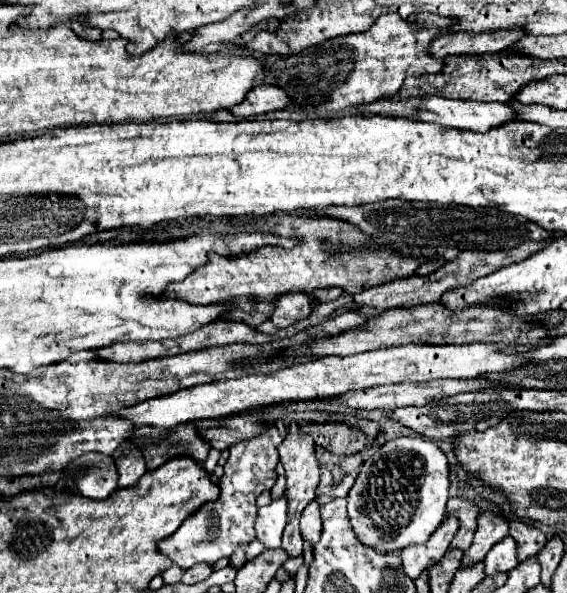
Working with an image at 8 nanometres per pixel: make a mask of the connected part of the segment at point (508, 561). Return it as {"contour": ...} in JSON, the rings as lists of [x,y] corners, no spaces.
{"contour":[[[505,537],[485,557],[485,573],[487,575],[493,575],[497,571],[511,571],[517,565],[519,565],[517,543],[513,537]]]}

